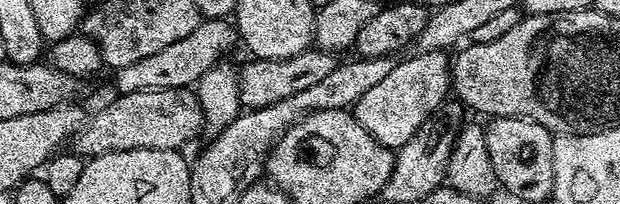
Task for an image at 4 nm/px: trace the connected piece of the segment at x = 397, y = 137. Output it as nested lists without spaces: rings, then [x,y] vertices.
[[[447,51],[409,55],[408,60],[400,60],[354,105],[356,121],[380,144],[399,150],[427,120],[433,119],[449,99],[452,86],[452,66]]]

